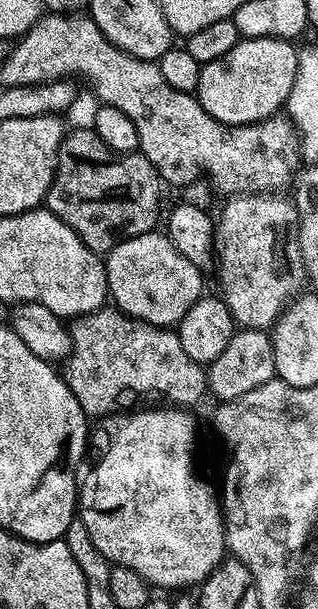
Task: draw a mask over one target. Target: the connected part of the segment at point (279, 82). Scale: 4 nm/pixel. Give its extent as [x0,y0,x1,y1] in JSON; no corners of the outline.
[197,36,299,124]

